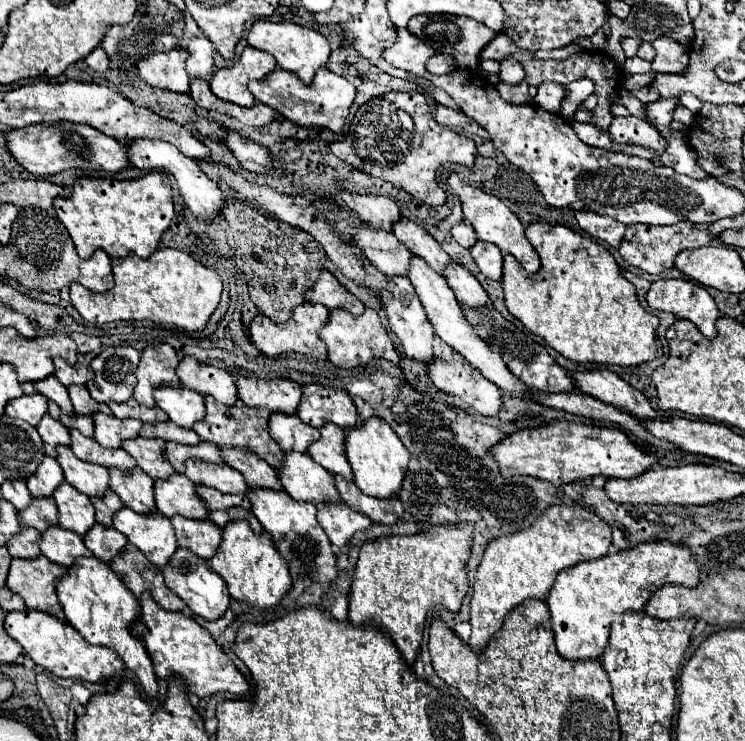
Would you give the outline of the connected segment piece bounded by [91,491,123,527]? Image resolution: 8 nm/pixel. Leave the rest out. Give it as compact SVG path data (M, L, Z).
M107 491L103 499L91 499L91 503L95 507L95 521L103 527L111 527L113 515L117 513L117 509L123 507L121 499L117 499L117 495L113 491Z

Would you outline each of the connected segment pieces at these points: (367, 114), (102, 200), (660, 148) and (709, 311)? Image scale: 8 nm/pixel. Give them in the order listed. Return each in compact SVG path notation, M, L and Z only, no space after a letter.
M387 93L363 103L357 109L357 135L351 131L349 127L343 141L331 143L331 153L371 177L393 183L429 207L447 201L445 191L435 181L435 173L443 163L461 163L465 167L475 163L475 143L453 129L441 127L421 93Z
M161 171L129 181L83 177L77 179L69 199L55 199L53 205L81 259L91 257L97 249L103 249L111 259L129 253L149 257L173 219L173 189L169 177Z
M633 115L615 117L609 135L617 145L639 145L653 153L663 153L667 149L667 139L653 125Z
M661 279L651 283L647 291L647 303L655 311L673 313L677 319L693 321L705 337L715 337L719 309L711 295L685 279Z

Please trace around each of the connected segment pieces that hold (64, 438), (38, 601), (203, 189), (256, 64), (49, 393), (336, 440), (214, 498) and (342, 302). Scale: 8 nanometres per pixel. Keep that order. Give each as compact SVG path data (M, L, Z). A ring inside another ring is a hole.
M45 415L41 419L41 423L37 425L37 431L43 439L43 445L45 445L45 453L49 457L55 457L57 455L57 445L67 445L69 447L69 429L63 427L59 421L55 421L53 417Z
M43 555L39 559L27 561L27 559L13 559L7 587L21 595L25 605L35 611L45 611L61 621L65 621L63 609L59 605L55 585L67 571Z
M135 139L135 141L129 141L129 159L131 159L131 163L137 169L143 169L143 171L149 171L149 169L165 169L167 173L171 173L175 177L177 185L179 185L179 191L181 191L181 197L183 197L187 209L195 217L213 221L221 213L223 203L225 203L223 191L217 187L217 183L213 183L201 171L201 167L193 159L185 157L175 145L171 145L167 141L159 141L159 139Z
M247 47L241 59L233 67L223 67L211 77L209 87L223 101L251 107L255 103L255 97L247 89L247 83L253 79L263 79L275 69L277 69L277 63L273 55Z
M55 375L47 377L47 379L43 379L43 381L25 383L25 385L23 385L23 391L25 391L25 393L33 393L33 391L35 391L35 393L41 393L41 395L45 395L49 401L55 401L55 403L61 407L61 411L65 411L67 415L73 415L73 413L75 413L67 389L57 381Z
M327 423L319 431L321 431L321 439L317 443L311 443L307 453L319 465L323 465L331 475L341 475L353 481L353 471L345 455L345 431L333 423Z
M197 485L197 493L213 511L229 509L229 507L241 507L245 511L251 511L251 501L247 495L225 495L225 493L205 487L205 485Z
M327 269L321 271L321 277L317 279L313 291L309 291L305 295L305 299L309 303L321 303L325 305L329 311L335 309L345 309L351 315L361 315L365 311L363 303L359 299L355 299Z

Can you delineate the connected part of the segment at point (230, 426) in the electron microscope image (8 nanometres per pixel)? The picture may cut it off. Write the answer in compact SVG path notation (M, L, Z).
M213 397L205 399L205 407L207 407L207 417L193 425L193 431L203 441L223 445L223 447L243 447L245 451L257 453L271 467L279 467L283 463L285 453L281 451L281 447L269 435L269 417L271 417L271 413L267 409L245 407L241 401L237 401L237 405L233 405L233 407L227 407L223 403L217 403Z

